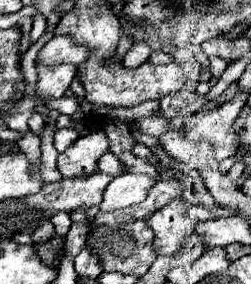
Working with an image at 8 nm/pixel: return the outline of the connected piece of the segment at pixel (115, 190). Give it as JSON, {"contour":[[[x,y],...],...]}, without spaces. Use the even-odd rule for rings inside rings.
{"contour":[[[125,172],[113,178],[103,194],[101,210],[117,210],[117,208],[127,208],[137,202],[143,202],[147,190],[151,190],[155,182],[157,182],[155,178],[147,174],[135,174],[135,172]]]}

